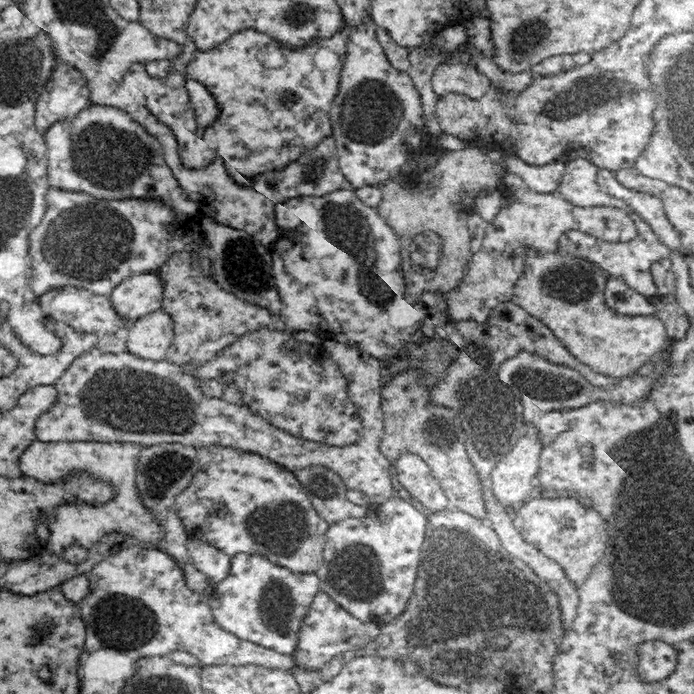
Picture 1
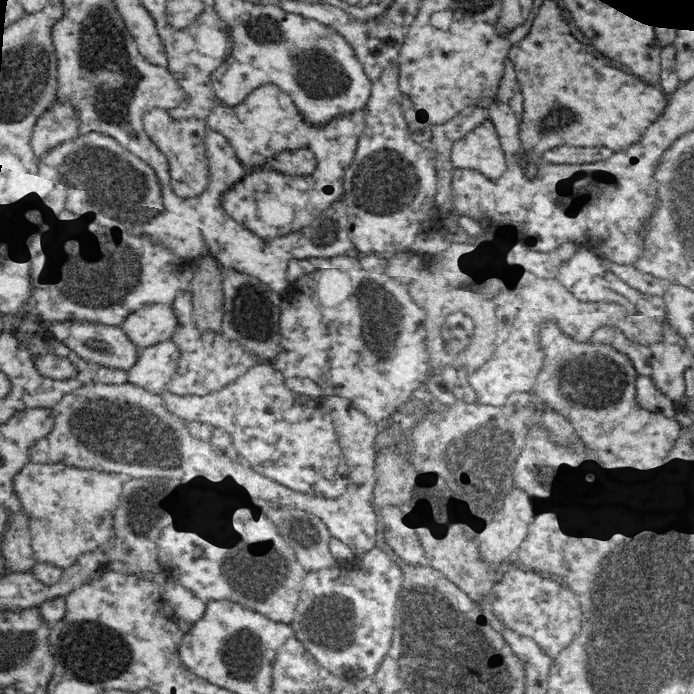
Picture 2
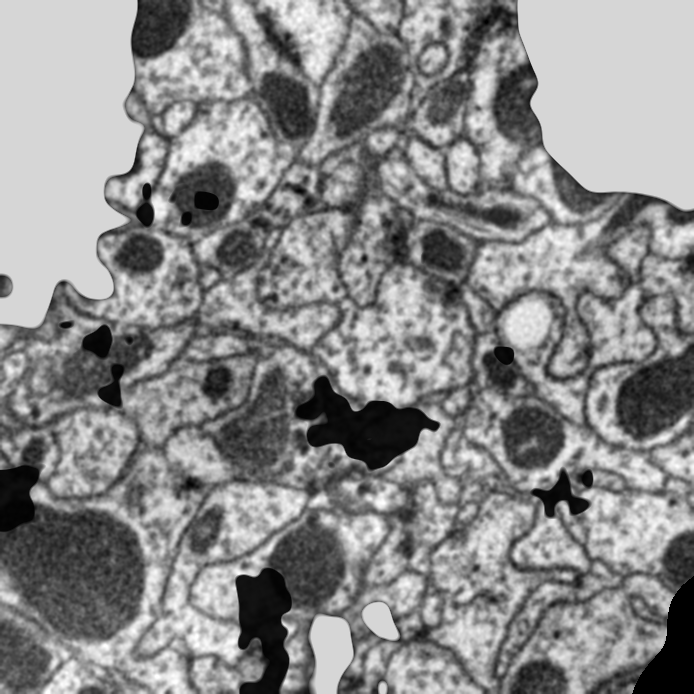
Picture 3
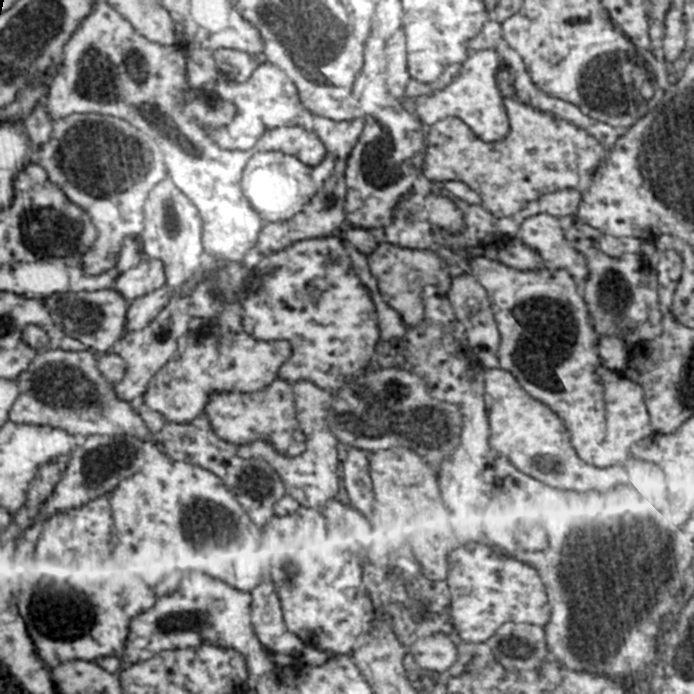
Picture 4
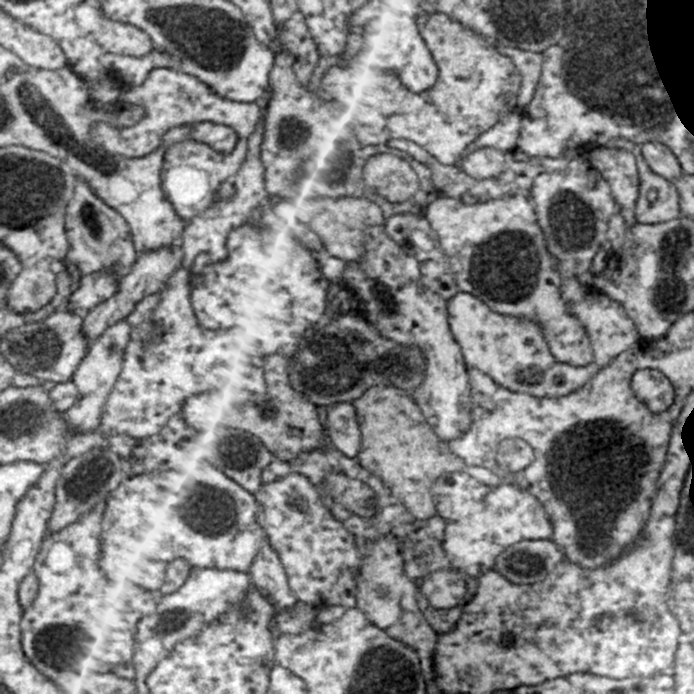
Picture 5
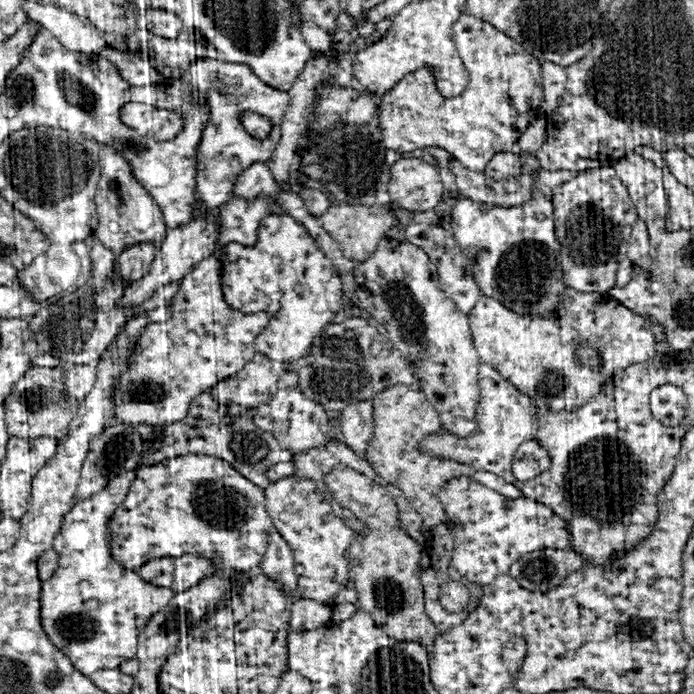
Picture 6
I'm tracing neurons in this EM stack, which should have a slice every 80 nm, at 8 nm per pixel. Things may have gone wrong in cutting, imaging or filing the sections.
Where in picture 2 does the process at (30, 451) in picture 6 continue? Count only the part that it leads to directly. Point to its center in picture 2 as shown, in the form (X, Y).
(71, 512)

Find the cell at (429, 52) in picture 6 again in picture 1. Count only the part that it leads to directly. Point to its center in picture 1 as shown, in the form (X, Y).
(458, 76)

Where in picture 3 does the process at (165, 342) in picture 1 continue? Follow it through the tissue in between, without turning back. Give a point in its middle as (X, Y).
(430, 165)

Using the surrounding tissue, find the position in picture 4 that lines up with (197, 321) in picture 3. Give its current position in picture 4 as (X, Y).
(334, 515)

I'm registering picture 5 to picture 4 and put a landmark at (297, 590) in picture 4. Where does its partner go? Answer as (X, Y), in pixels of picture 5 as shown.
(294, 559)

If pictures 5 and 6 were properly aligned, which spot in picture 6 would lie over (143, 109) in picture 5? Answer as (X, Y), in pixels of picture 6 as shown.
(174, 93)

